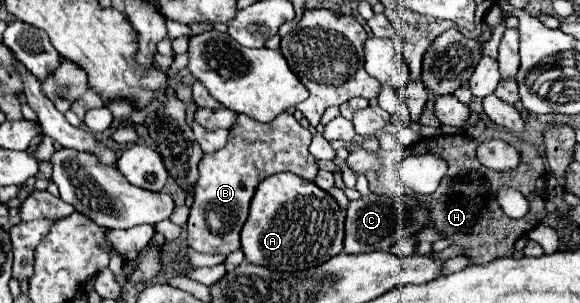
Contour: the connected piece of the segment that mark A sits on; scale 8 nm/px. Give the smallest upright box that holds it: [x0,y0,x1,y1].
[242,172,344,272]

